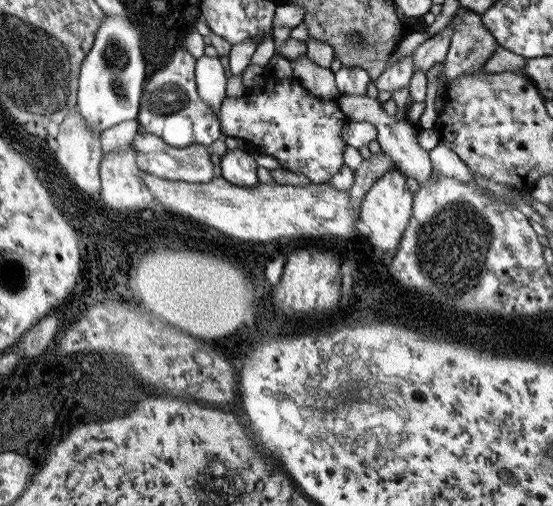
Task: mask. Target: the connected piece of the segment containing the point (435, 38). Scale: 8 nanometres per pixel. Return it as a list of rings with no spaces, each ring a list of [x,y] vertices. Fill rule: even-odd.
[[[447,25],[415,49],[412,54],[415,70],[421,69],[426,73],[433,64],[442,63],[446,59],[453,31],[454,28]]]

